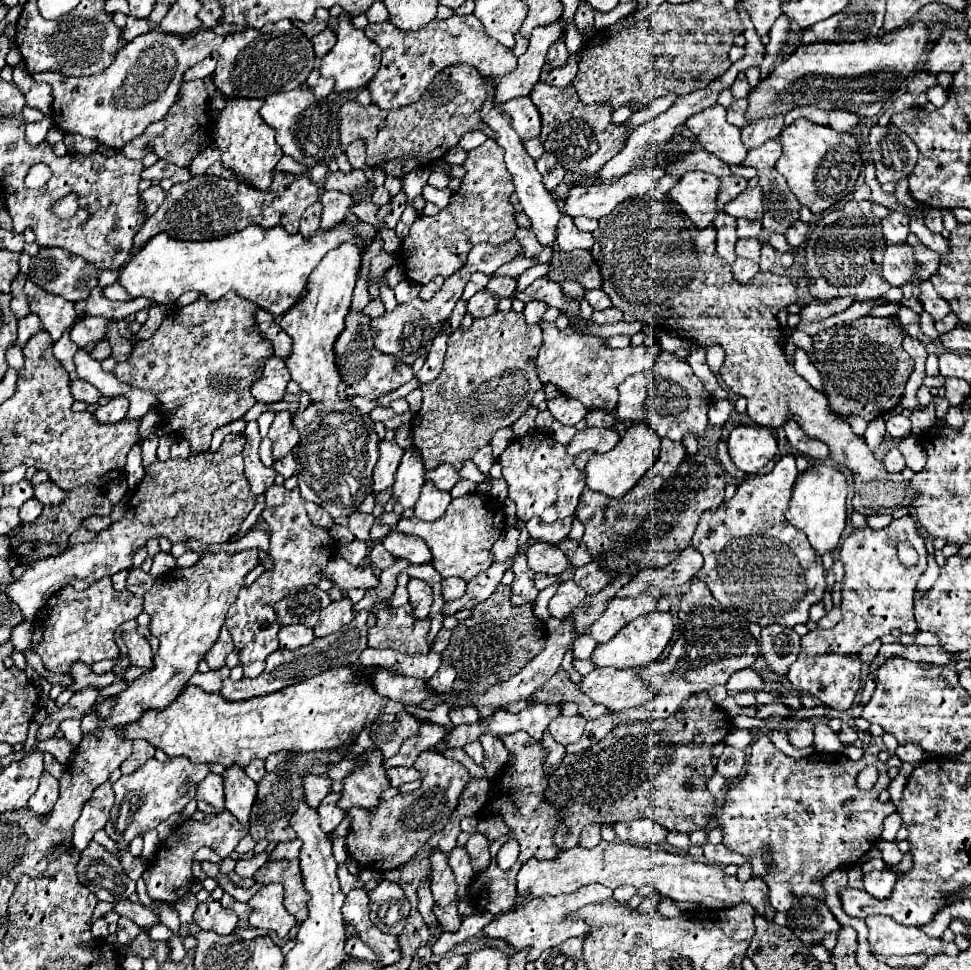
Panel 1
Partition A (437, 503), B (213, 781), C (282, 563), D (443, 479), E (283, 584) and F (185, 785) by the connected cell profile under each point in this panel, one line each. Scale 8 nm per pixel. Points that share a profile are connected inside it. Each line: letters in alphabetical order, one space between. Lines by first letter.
A
B
C E
D
F

